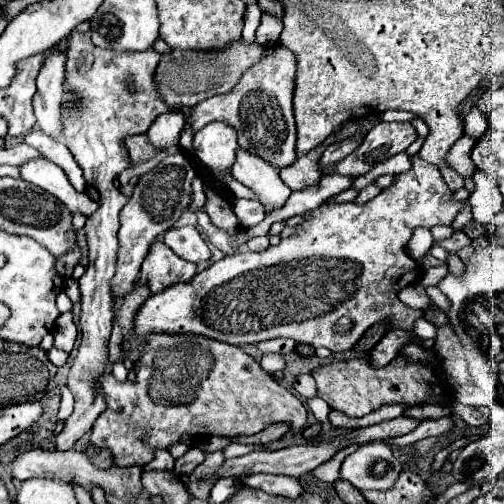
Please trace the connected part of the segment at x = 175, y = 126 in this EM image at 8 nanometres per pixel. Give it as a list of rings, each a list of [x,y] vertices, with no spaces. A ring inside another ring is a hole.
[[[172,109],[172,111],[156,117],[156,121],[150,125],[146,135],[152,141],[152,145],[156,145],[158,149],[168,149],[178,143],[184,123],[186,123],[184,113],[178,109]]]

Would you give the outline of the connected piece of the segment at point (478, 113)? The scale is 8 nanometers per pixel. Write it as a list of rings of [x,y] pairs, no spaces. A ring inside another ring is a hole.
[[[478,105],[472,107],[470,113],[468,113],[466,119],[464,119],[464,131],[466,131],[468,135],[472,135],[474,139],[478,139],[478,137],[486,131],[486,127],[488,127],[488,123],[486,123],[484,111],[482,111]]]

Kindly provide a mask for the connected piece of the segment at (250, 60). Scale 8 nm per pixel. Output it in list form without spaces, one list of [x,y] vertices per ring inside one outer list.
[[[244,39],[232,41],[224,49],[210,49],[210,51],[170,49],[168,53],[162,55],[162,59],[156,67],[156,73],[154,73],[154,83],[156,83],[158,95],[170,107],[190,109],[192,105],[208,99],[212,95],[232,91],[238,85],[242,73],[246,69],[250,69],[252,65],[256,65],[256,61],[264,59],[264,53],[268,49],[270,47],[266,47],[266,45],[258,45],[256,41],[246,43]]]

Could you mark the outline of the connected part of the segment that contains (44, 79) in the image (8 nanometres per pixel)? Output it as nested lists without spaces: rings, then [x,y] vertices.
[[[52,49],[50,55],[44,57],[42,69],[36,77],[38,91],[34,95],[34,115],[36,117],[34,129],[42,129],[44,133],[48,133],[54,139],[58,139],[60,133],[62,133],[60,103],[62,103],[62,95],[64,95],[64,73],[66,73],[66,51],[64,49]]]

